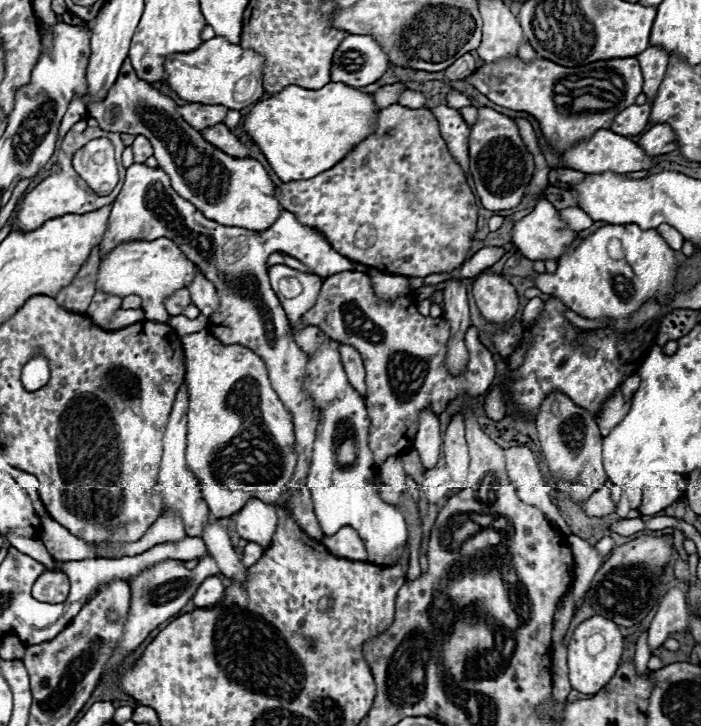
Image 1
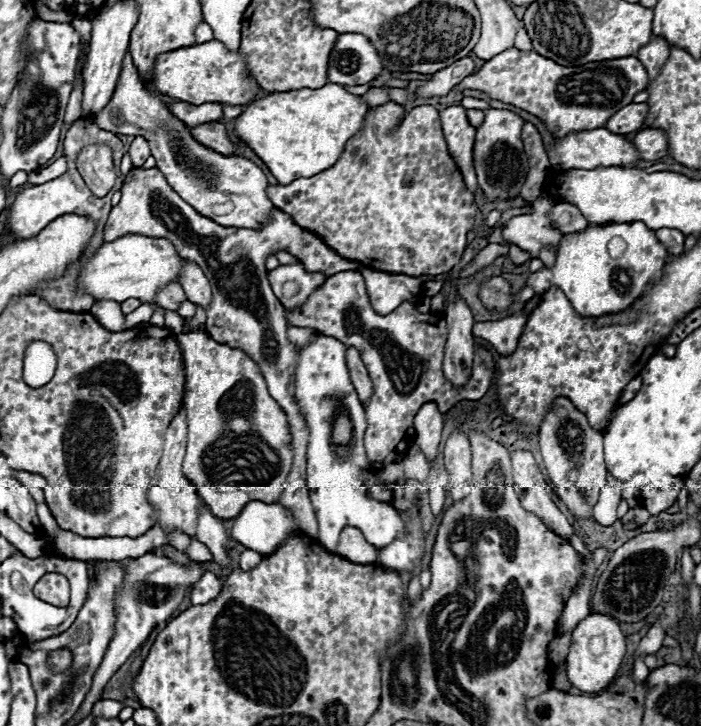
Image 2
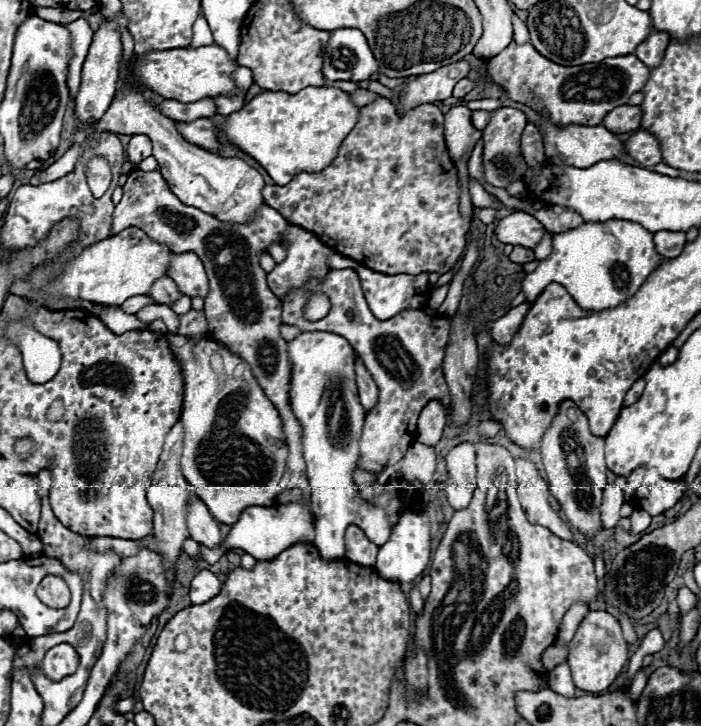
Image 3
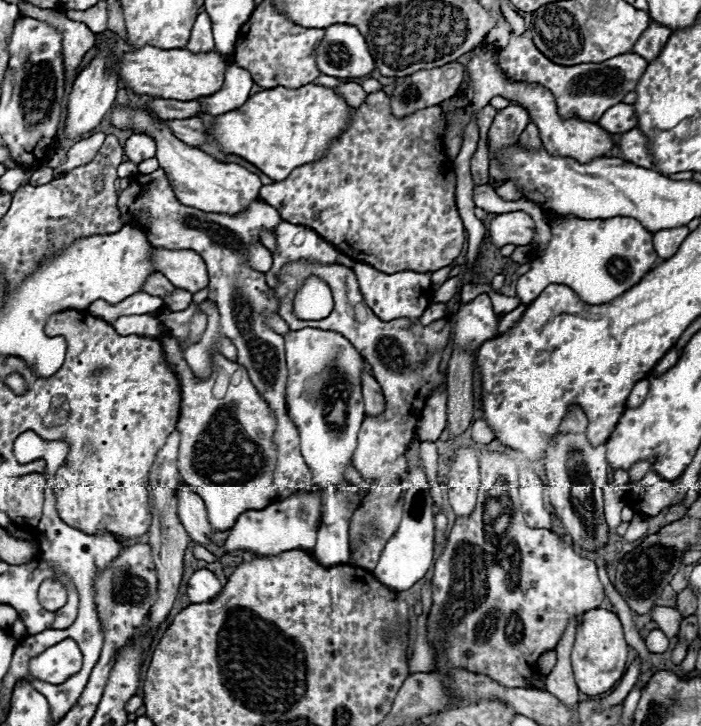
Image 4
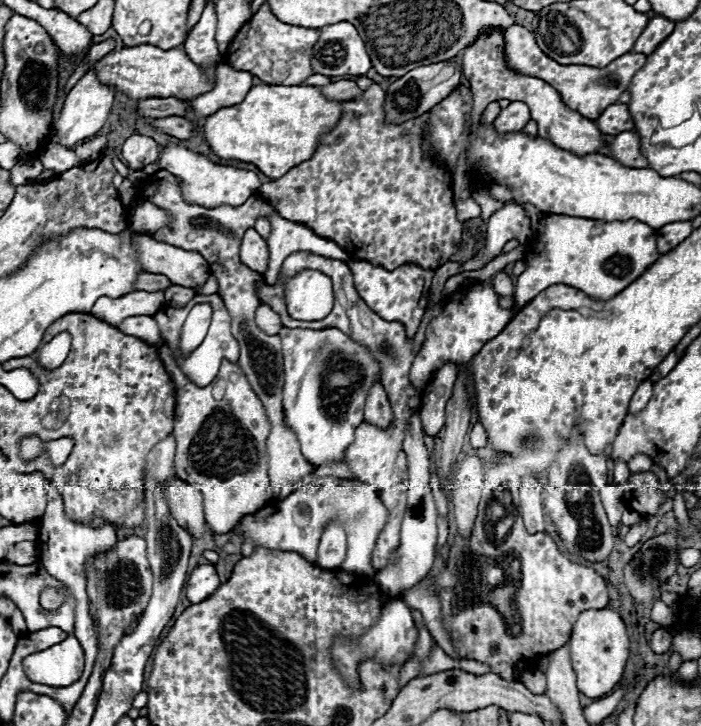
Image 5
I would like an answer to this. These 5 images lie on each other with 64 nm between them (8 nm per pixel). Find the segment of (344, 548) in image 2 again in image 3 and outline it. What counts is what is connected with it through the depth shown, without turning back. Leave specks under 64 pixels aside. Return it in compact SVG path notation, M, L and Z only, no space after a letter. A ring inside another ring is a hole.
M350 526L348 540L344 542L344 550L346 550L344 558L348 558L354 564L360 564L360 566L374 566L376 554L378 554L378 546L374 542L370 542L362 534L362 530L356 526Z

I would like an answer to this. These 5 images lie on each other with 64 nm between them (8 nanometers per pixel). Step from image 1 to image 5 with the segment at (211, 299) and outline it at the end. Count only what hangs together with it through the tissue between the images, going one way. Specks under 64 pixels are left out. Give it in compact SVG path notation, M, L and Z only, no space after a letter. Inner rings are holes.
M136 234L138 260L146 272L162 272L172 284L198 288L204 286L210 270L206 260L192 250L158 244L150 234Z

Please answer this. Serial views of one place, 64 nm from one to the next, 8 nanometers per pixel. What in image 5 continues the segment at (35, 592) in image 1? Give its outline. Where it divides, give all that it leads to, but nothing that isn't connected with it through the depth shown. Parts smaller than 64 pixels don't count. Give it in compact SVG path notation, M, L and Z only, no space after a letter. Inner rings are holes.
M44 588L42 594L40 594L40 604L42 604L42 608L46 608L46 610L56 610L58 606L64 604L64 600L66 600L64 592L60 592L60 590L56 590L56 588Z

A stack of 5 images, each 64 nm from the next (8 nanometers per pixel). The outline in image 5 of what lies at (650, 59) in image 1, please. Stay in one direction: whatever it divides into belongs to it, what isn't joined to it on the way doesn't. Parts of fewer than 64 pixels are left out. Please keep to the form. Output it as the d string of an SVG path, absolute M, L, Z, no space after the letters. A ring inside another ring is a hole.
M654 16L650 20L650 24L644 28L644 32L640 34L640 38L636 40L634 52L650 56L658 48L658 44L662 44L662 40L666 40L666 36L670 36L672 30L674 30L674 22L670 22L662 16Z

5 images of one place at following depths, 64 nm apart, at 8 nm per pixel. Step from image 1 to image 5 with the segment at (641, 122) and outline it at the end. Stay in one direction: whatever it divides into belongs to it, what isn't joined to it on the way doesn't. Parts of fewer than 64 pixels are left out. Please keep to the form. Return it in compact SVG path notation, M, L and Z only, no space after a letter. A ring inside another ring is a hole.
M628 104L608 106L602 112L602 116L596 120L596 124L604 134L620 134L620 132L626 132L626 130L634 128L634 120L630 116Z

